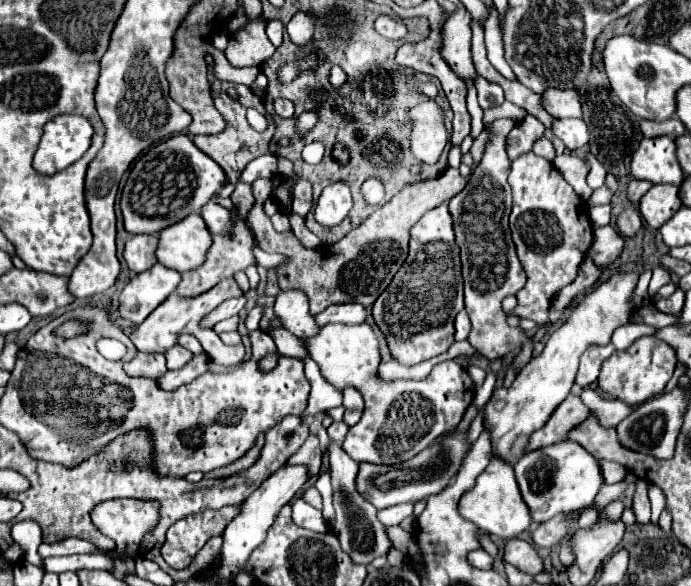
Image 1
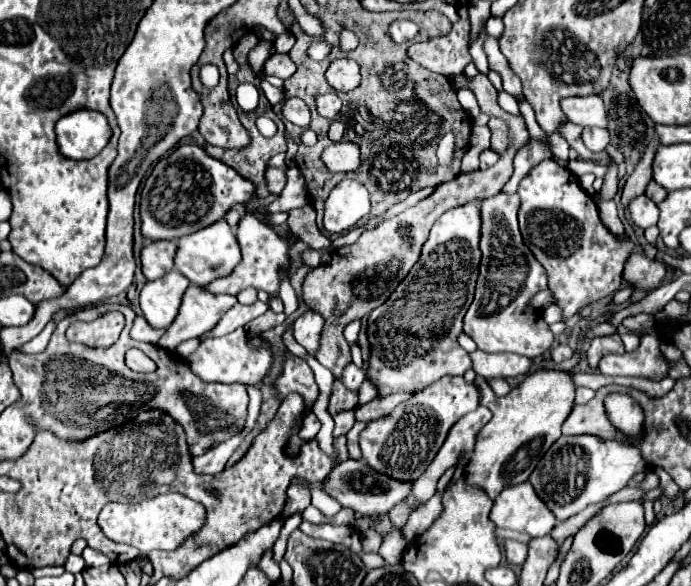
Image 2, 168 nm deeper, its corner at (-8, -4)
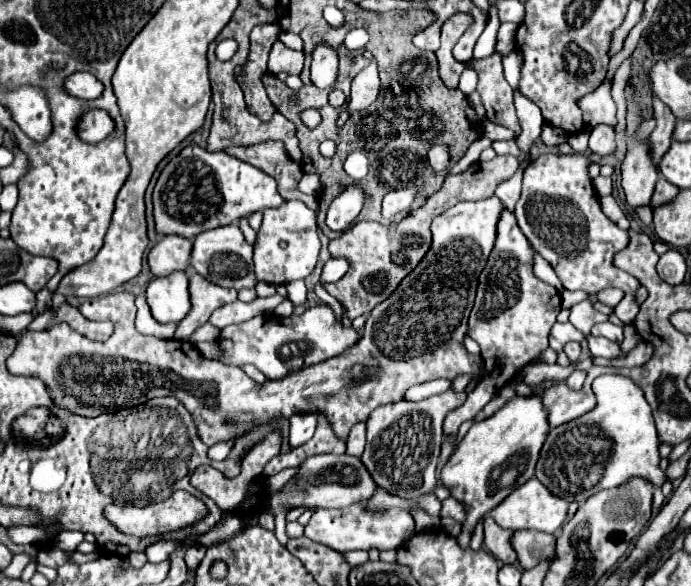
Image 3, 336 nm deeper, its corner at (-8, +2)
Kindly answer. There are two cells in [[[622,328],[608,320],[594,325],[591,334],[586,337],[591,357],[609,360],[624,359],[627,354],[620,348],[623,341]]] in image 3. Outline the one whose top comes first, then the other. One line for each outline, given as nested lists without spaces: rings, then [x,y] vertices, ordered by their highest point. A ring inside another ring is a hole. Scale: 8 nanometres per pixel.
[[[606,320],[605,323],[597,323],[591,329],[591,335],[593,337],[605,337],[613,343],[621,344],[623,341],[623,327],[619,325],[614,325],[610,321]]]
[[[589,334],[587,337],[587,344],[590,349],[591,357],[604,359],[624,359],[626,353],[622,351],[619,343],[613,343],[605,337],[593,337]]]

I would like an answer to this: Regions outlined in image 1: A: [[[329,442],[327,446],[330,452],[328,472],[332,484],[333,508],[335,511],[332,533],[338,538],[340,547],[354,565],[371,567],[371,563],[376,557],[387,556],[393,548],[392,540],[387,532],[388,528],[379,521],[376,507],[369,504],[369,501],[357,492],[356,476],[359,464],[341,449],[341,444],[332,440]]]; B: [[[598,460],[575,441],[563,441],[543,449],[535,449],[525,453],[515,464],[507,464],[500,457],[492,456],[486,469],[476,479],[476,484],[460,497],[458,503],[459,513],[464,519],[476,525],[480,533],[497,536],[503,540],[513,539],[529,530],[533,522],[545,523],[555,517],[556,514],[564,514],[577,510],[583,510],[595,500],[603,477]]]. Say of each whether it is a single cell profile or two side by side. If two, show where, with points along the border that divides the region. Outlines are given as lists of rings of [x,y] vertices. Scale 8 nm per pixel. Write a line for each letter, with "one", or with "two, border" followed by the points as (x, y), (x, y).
A: one
B: two, border (513, 464), (513, 472), (519, 493), (533, 521)

